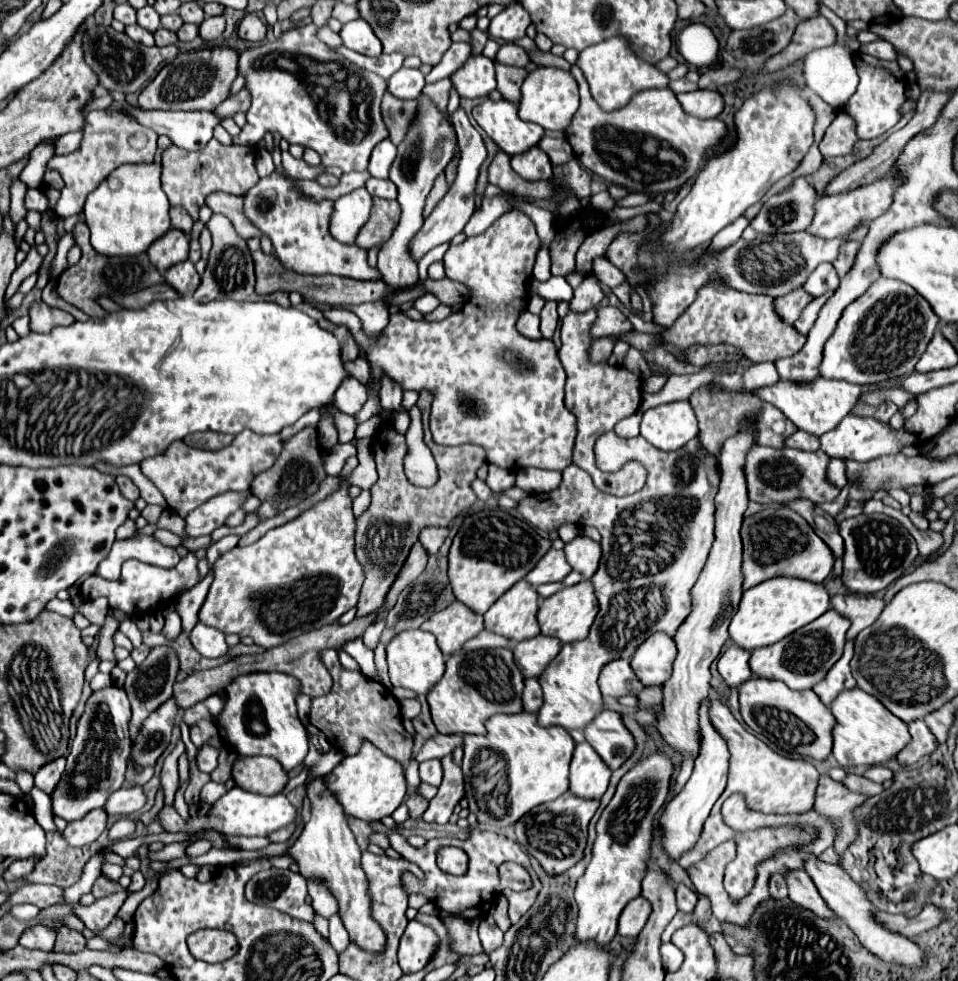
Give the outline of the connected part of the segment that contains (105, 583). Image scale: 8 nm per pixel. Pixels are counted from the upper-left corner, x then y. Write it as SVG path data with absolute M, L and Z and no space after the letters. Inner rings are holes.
M188 552L176 568L158 568L152 564L144 564L140 560L126 560L122 564L122 576L118 580L104 580L100 576L92 576L82 582L80 586L80 596L84 602L96 600L100 596L106 596L110 606L122 610L128 616L146 616L156 612L160 606L174 602L182 592L190 590L200 582L198 574L198 558L194 552Z

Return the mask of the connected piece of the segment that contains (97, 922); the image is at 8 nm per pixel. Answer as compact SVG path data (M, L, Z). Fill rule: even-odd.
M122 890L116 894L104 896L90 906L82 906L78 902L78 904L74 904L74 914L84 922L86 928L90 928L94 934L100 934L116 918L116 912L126 898L128 898L128 892Z

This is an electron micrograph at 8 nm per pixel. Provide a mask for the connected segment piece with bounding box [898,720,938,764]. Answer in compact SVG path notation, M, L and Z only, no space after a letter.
M924 720L910 722L908 728L910 728L912 742L898 754L898 762L900 764L918 762L924 754L932 754L936 750L936 746L938 746L934 734L928 730L928 726L924 724Z

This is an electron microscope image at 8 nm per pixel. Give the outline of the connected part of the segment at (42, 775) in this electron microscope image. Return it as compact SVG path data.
M60 758L60 760L54 760L52 764L46 764L44 768L40 768L40 772L36 772L36 776L34 776L36 788L40 788L46 794L52 794L64 774L64 764L66 764L66 760Z

